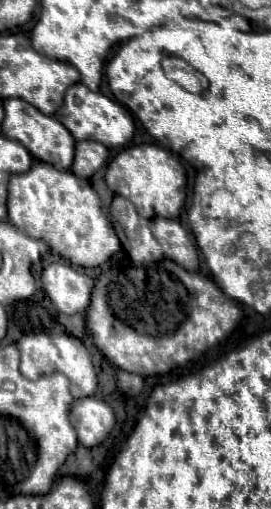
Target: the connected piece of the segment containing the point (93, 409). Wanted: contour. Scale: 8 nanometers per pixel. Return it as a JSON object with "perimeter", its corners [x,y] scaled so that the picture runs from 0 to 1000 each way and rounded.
{"perimeter":[[[358,780],[277,784],[262,804],[262,835],[277,839],[284,862],[306,878],[351,878],[380,870],[424,839],[424,815],[417,804]]]}

